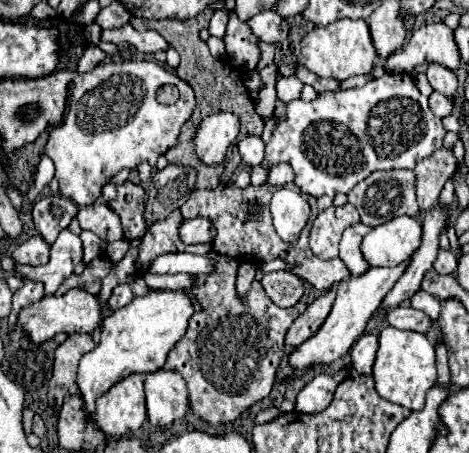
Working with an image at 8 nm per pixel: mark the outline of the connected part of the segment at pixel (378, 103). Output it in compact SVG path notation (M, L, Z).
M384 74L382 78L366 82L362 88L322 92L312 102L304 102L300 98L292 102L276 100L274 118L276 128L272 132L272 140L266 144L266 156L262 166L266 170L272 170L280 162L290 164L296 174L294 184L300 186L304 194L316 198L322 194L328 194L330 198L334 198L336 194L348 194L360 180L364 180L376 170L412 170L418 160L430 156L436 148L440 148L446 136L442 120L432 114L432 110L428 108L428 98L418 92L414 78L410 74Z

